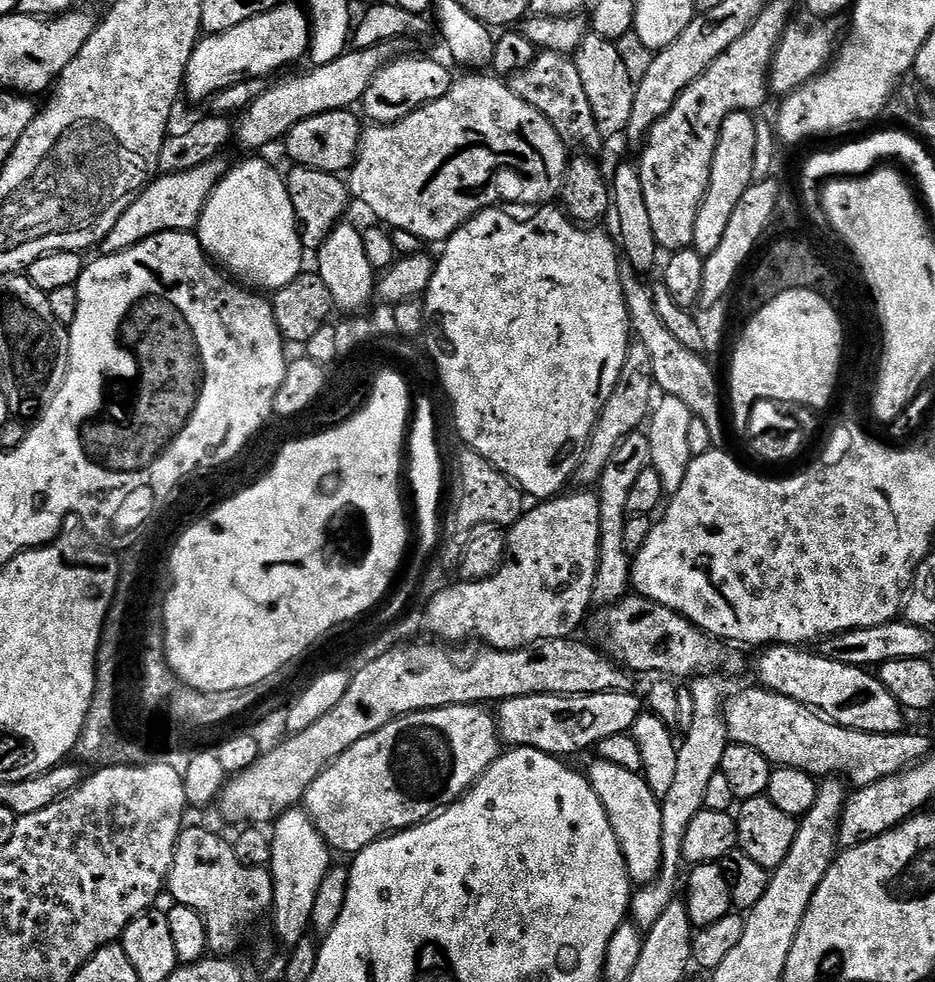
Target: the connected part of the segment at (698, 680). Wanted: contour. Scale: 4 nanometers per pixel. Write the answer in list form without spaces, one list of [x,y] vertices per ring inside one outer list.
[[[695,677],[689,688],[694,698],[694,719],[685,731],[685,738],[681,739],[678,750],[677,774],[673,779],[670,791],[662,797],[662,858],[659,878],[654,883],[641,885],[635,889],[629,904],[631,921],[645,934],[649,932],[658,918],[662,916],[666,906],[672,904],[677,892],[676,886],[680,876],[680,868],[684,866],[681,854],[685,841],[686,829],[693,821],[694,815],[704,808],[707,784],[719,772],[722,757],[730,743],[728,727],[724,718],[724,697],[719,686],[711,677]]]

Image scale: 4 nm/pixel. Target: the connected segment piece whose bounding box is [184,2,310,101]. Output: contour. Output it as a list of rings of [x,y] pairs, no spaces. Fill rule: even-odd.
[[[277,3],[269,12],[242,22],[242,26],[234,26],[234,30],[205,35],[193,50],[184,75],[186,96],[207,101],[240,80],[268,78],[271,72],[303,56],[305,59],[310,52],[310,21],[307,11],[296,4]]]

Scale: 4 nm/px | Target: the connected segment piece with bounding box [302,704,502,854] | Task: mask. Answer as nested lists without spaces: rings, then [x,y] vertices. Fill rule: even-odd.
[[[463,704],[411,712],[362,738],[362,742],[354,742],[346,754],[314,778],[310,790],[306,790],[302,807],[324,835],[324,841],[333,853],[355,854],[389,834],[432,819],[437,812],[443,812],[462,799],[501,752],[500,734],[496,730],[493,713],[487,707]]]

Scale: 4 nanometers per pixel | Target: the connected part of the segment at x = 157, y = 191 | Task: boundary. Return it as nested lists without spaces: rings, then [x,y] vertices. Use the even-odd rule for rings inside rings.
[[[217,158],[206,162],[202,166],[194,166],[194,170],[185,172],[169,172],[160,174],[149,183],[143,192],[134,198],[134,202],[114,222],[114,230],[103,242],[102,248],[105,253],[125,252],[141,244],[146,238],[157,236],[163,232],[191,232],[200,222],[200,215],[206,206],[208,196],[218,186],[218,182],[228,173],[229,161]]]

